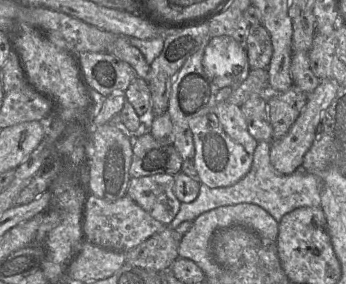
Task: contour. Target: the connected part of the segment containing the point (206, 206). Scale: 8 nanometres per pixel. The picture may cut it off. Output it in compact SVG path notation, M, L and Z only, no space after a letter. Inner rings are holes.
M258 142L253 155L249 172L237 183L227 187L210 188L201 184L198 197L190 203L182 203L179 212L166 227L175 229L184 221L194 221L199 215L207 211L241 203L250 203L260 206L277 222L282 217L300 207L320 207L320 193L322 179L315 174L307 173L301 168L291 174L278 173L270 162L270 142Z

